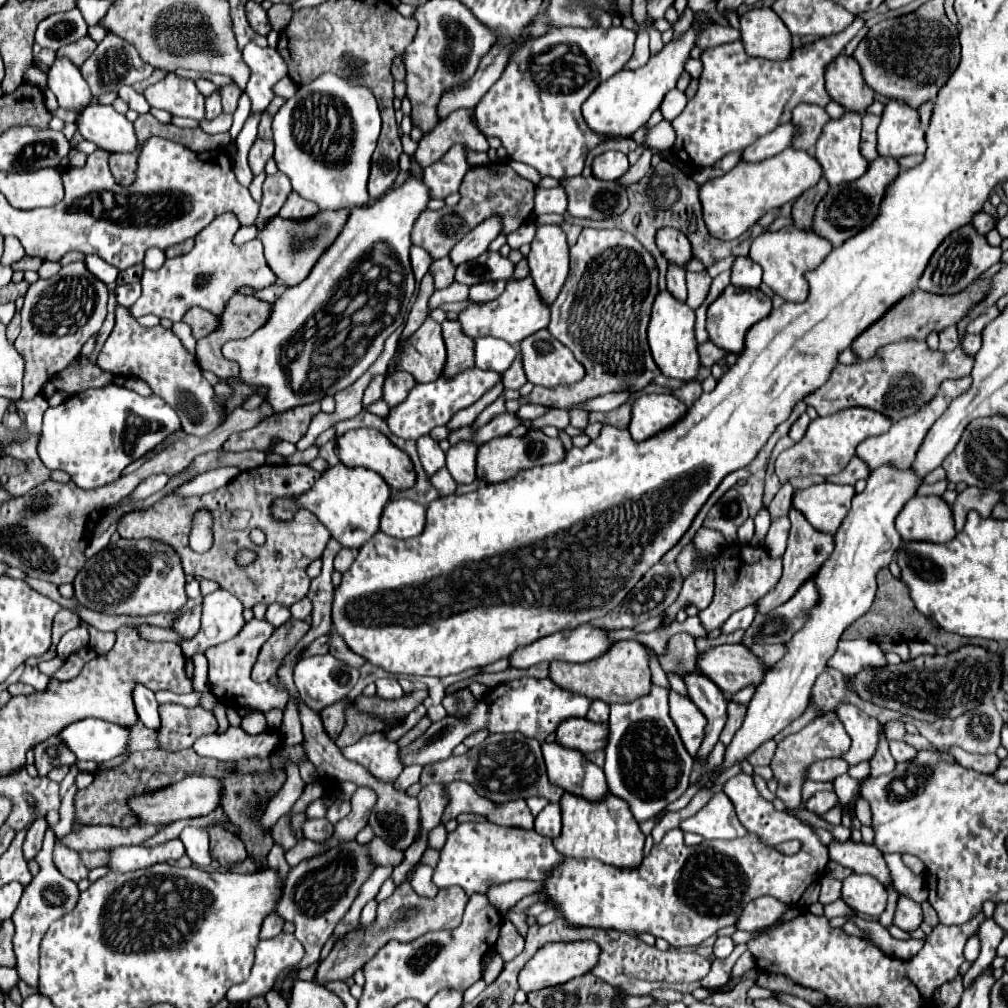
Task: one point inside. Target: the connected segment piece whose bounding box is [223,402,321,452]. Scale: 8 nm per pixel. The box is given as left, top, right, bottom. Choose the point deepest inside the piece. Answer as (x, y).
(292, 426)

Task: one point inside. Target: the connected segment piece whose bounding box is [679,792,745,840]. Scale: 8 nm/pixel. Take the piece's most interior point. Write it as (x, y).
(717, 820)

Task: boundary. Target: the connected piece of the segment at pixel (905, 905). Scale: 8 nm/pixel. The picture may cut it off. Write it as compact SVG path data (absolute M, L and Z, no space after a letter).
M899 896L897 900L897 912L895 912L895 920L893 924L899 926L901 930L905 932L913 932L921 926L923 922L923 912L921 912L921 906L917 902L913 902L911 898L905 898L905 896Z

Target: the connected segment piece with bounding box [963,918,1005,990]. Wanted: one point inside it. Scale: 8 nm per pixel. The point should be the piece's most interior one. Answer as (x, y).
(990, 935)

